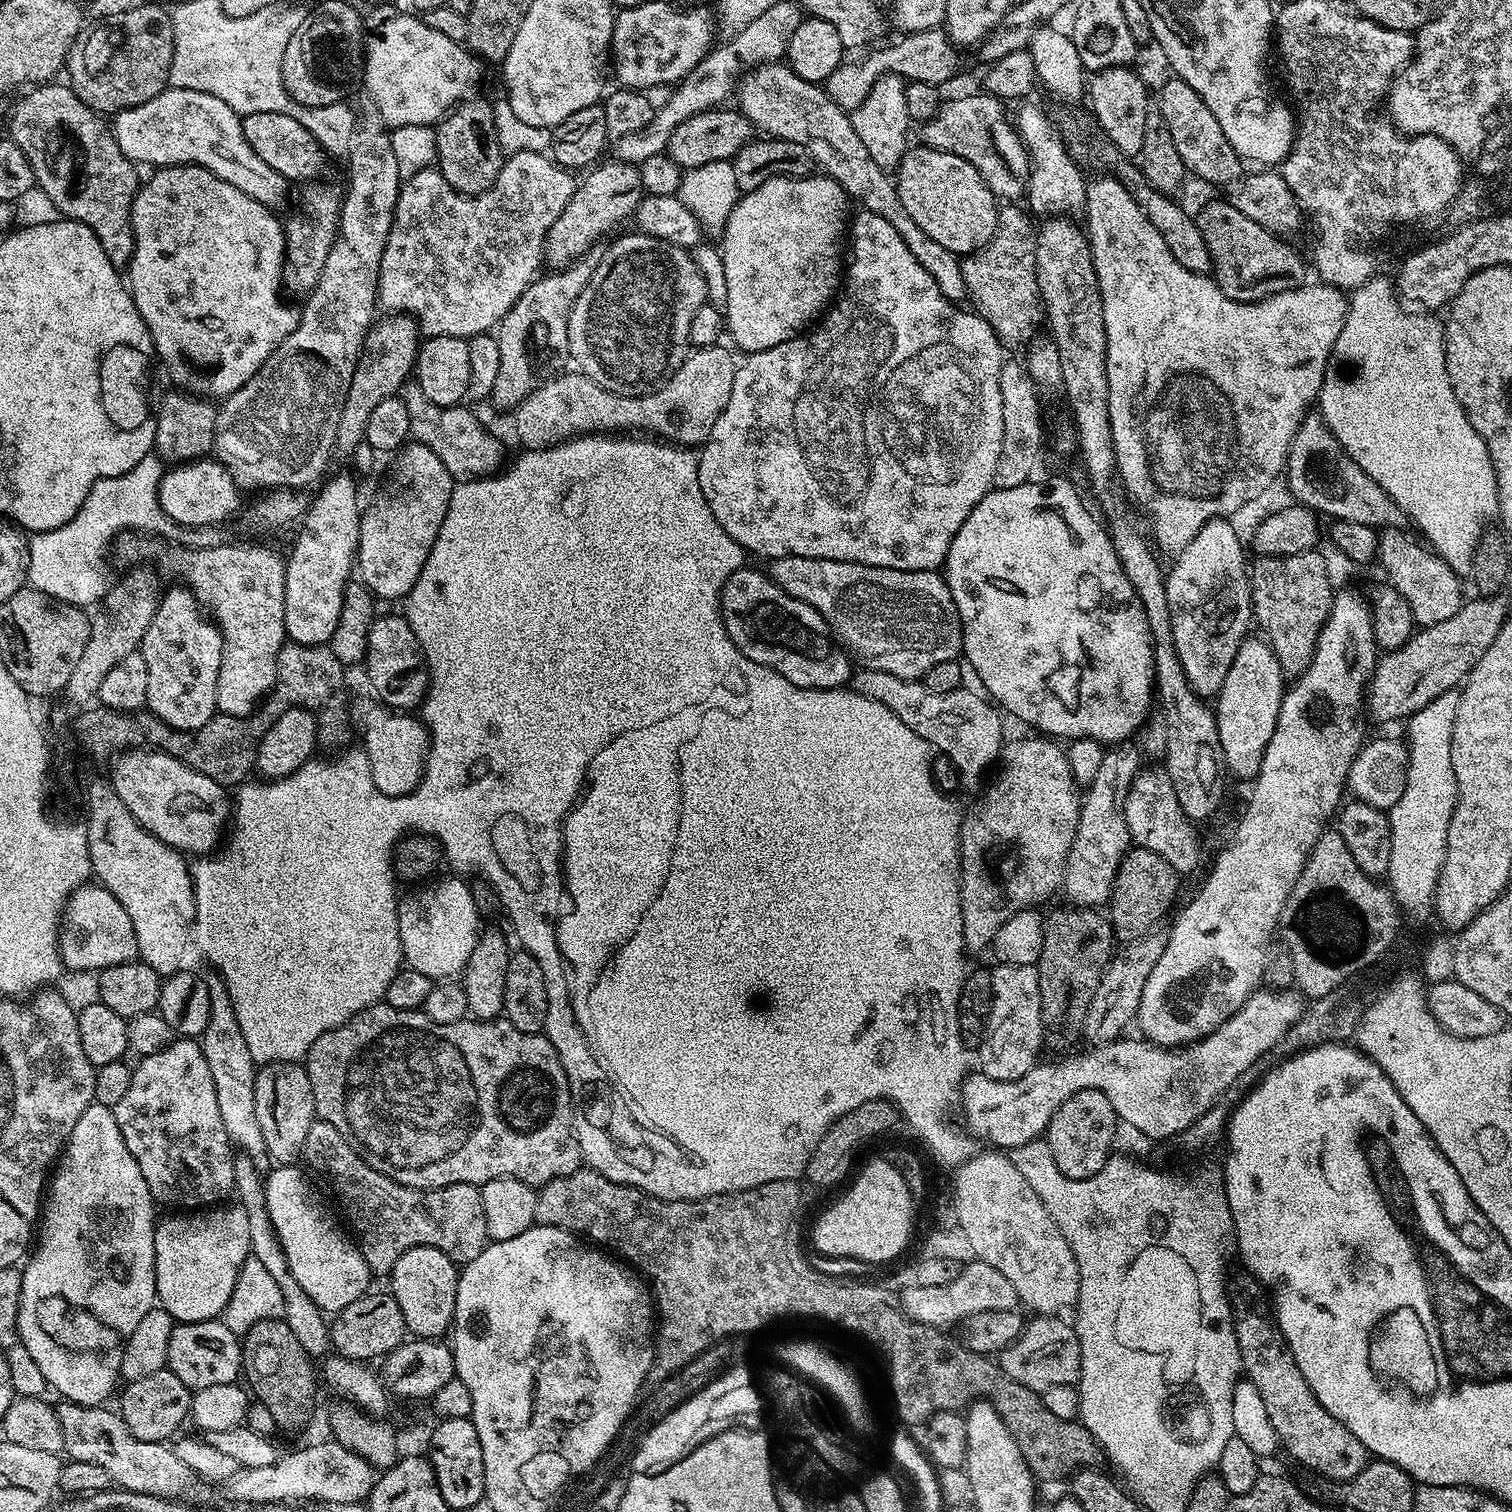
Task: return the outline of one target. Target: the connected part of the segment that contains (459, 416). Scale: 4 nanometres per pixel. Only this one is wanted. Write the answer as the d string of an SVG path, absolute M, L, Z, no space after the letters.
M418 386L411 387L405 387L402 392L406 410L410 410L411 439L417 444L430 446L430 450L442 458L446 470L450 470L454 478L491 476L505 463L504 448L499 438L491 436L470 409L465 406L443 408L430 402Z

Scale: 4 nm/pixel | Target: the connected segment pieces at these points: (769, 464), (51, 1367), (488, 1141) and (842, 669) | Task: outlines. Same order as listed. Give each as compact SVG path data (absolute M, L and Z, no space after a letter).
M857 212L850 220L850 259L838 299L819 321L820 328L813 327L807 334L743 357L744 364L742 360L734 374L730 398L722 414L718 414L711 434L703 441L704 449L699 449L698 486L702 486L702 494L714 518L718 518L718 526L722 526L734 542L741 544L745 553L752 555L753 552L767 558L822 558L930 572L939 569L947 560L950 542L954 534L958 534L962 522L966 522L970 510L982 502L987 492L993 491L994 470L998 470L998 454L1002 454L1002 390L998 390L998 374L1006 353L996 331L976 311L960 308L964 306L948 300L946 294L938 290L938 282L934 282L930 270L910 254L910 246L902 242L902 234L898 234L886 218L873 212Z
M94 1102L82 1110L82 1118L74 1122L74 1130L58 1157L58 1167L51 1173L38 1220L38 1235L30 1259L20 1273L20 1343L30 1350L49 1385L57 1388L65 1401L94 1408L103 1405L112 1391L117 1391L120 1375L119 1361L115 1358L118 1351L157 1301L154 1210L156 1203L146 1178L126 1142L122 1142L115 1111Z
M387 1002L372 1004L366 1010L362 1010L357 1016L350 1018L342 1026L331 1028L326 1034L322 1034L322 1038L318 1038L318 1042L314 1042L314 1046L310 1046L308 1055L303 1061L305 1070L308 1071L310 1078L310 1086L314 1090L314 1106L316 1107L317 1117L326 1122L330 1122L336 1128L343 1130L359 1147L362 1149L364 1161L374 1170L378 1170L382 1174L389 1176L394 1182L405 1184L411 1188L445 1188L451 1184L475 1184L477 1186L490 1182L494 1178L518 1178L522 1182L533 1186L543 1186L549 1184L554 1178L562 1178L566 1174L574 1174L582 1166L582 1157L580 1155L580 1147L578 1146L578 1138L576 1137L576 1117L572 1106L572 1091L568 1085L566 1078L566 1070L562 1066L562 1062L558 1058L558 1054L554 1050L554 1046L550 1043L547 1036L535 1032L534 1034L526 1034L522 1030L518 1030L510 1023L509 1020L497 1018L495 1020L478 1020L475 1018L465 1018L458 1022L450 1022L443 1024L442 1022L434 1022L434 1018L430 1018L423 1012L411 1008L410 1010L398 1010L394 1006L390 1006Z
M751 566L739 568L734 574L730 574L730 578L720 591L718 614L723 618L726 630L736 649L756 664L761 664L782 674L782 678L794 682L794 686L803 688L845 687L854 675L853 661L850 659L849 653L833 636L832 627L826 622L826 618L822 618L822 614L818 614L818 610L814 610L814 606L794 598L786 590L779 588L772 581L772 577L761 569L760 572Z

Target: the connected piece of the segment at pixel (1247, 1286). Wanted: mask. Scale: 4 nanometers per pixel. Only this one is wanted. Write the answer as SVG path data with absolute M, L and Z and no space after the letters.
M1251 1274L1243 1275L1236 1276L1233 1280L1231 1277L1228 1284L1228 1299L1232 1301L1232 1321L1238 1338L1242 1372L1246 1379L1254 1382L1254 1386L1258 1386L1258 1394L1262 1394L1266 1414L1270 1414L1270 1422L1278 1434L1283 1449L1287 1449L1294 1459L1301 1460L1306 1467L1321 1472L1319 1475L1323 1479L1343 1482L1354 1478L1368 1465L1370 1459L1368 1448L1362 1446L1362 1442L1358 1442L1358 1438L1354 1438L1354 1434L1350 1434L1350 1430L1346 1430L1346 1426L1338 1422L1338 1418L1334 1418L1334 1414L1330 1414L1330 1410L1326 1410L1322 1402L1318 1402L1314 1390L1310 1390L1306 1378L1302 1378L1298 1362L1294 1362L1294 1354L1282 1334L1280 1323L1276 1321L1274 1308L1266 1295L1264 1285Z

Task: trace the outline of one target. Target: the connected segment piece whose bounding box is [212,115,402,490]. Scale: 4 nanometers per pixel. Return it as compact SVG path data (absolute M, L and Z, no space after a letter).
M361 115L354 126L355 135L352 138L350 154L346 159L346 165L348 165L348 189L343 189L342 192L338 231L332 241L330 254L326 258L326 266L322 266L322 274L320 275L318 282L315 287L307 293L306 299L308 299L308 301L306 301L305 304L302 304L298 326L285 338L282 342L282 346L278 346L278 350L274 350L274 354L271 358L268 359L257 372L254 373L254 375L247 380L238 391L233 392L231 396L227 397L227 399L219 405L216 413L216 437L212 443L214 456L217 456L217 458L220 459L217 460L219 467L225 468L226 471L236 479L236 483L240 485L241 489L307 489L309 487L308 484L314 483L313 485L315 485L317 481L329 471L328 459L330 459L331 456L334 456L334 449L336 446L335 435L338 429L339 412L343 408L343 403L346 402L346 394L350 388L351 379L354 377L354 370L356 363L359 360L360 349L363 346L364 337L369 332L369 328L374 324L374 317L372 318L372 315L374 315L375 312L378 312L376 286L380 283L380 263L382 262L382 254L386 250L388 235L392 229L392 219L396 216L396 203L400 197L400 186L402 183L402 171L399 168L400 158L394 154L394 147L391 145L392 133L389 125L385 123L385 121L384 124L376 116L363 117L363 115Z

